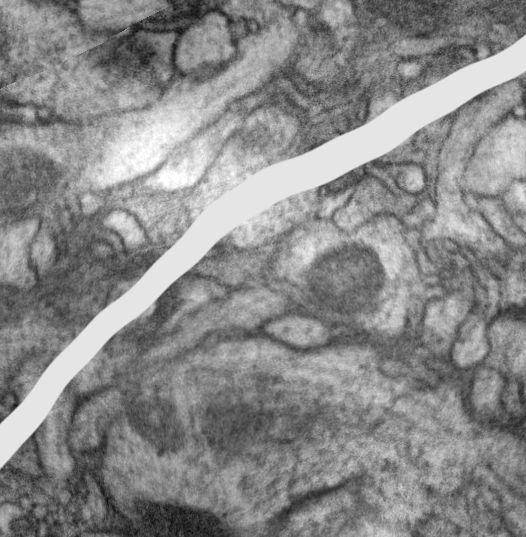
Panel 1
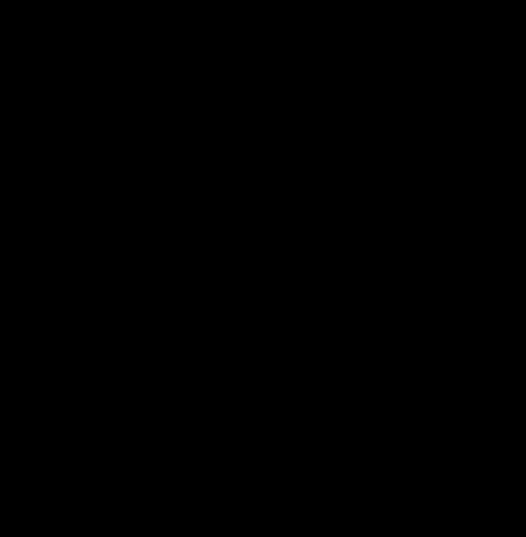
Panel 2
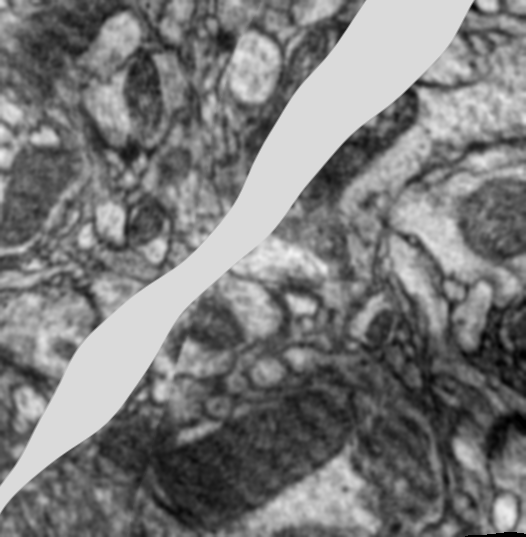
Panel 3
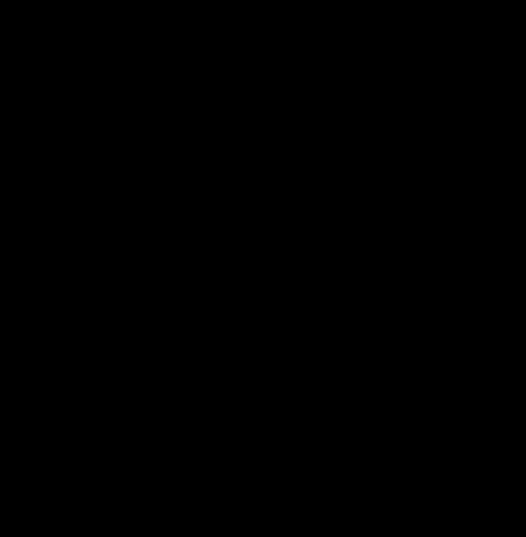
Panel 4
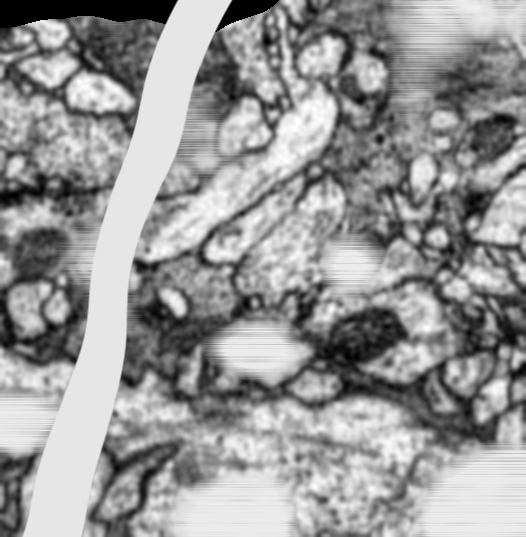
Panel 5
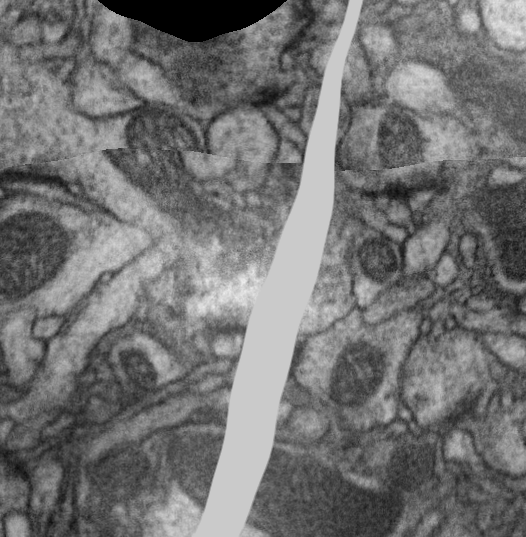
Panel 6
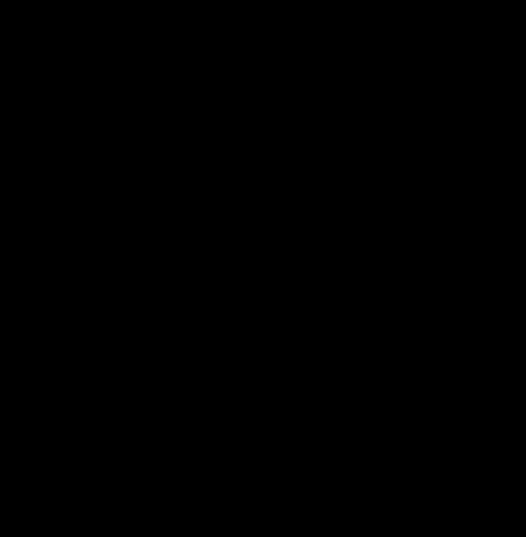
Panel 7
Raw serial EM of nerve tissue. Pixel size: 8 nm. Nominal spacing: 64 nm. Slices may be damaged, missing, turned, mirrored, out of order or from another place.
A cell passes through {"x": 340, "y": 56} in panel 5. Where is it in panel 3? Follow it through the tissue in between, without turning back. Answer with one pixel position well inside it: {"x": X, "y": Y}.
{"x": 116, "y": 38}

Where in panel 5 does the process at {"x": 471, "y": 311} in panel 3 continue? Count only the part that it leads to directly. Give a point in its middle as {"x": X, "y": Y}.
{"x": 22, "y": 303}

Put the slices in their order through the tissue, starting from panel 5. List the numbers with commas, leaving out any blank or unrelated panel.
5, 1, 6, 3

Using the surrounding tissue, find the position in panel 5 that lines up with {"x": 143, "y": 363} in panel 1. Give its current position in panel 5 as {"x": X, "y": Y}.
{"x": 195, "y": 423}

